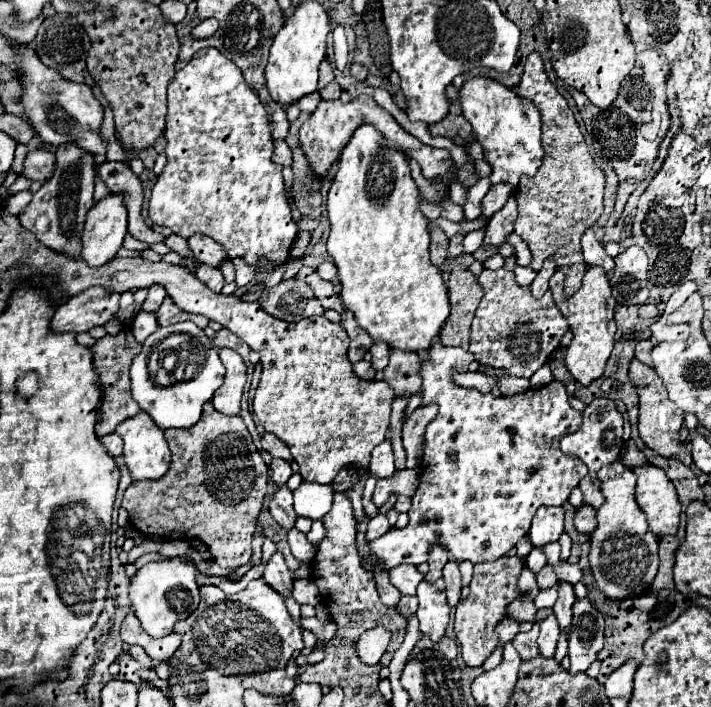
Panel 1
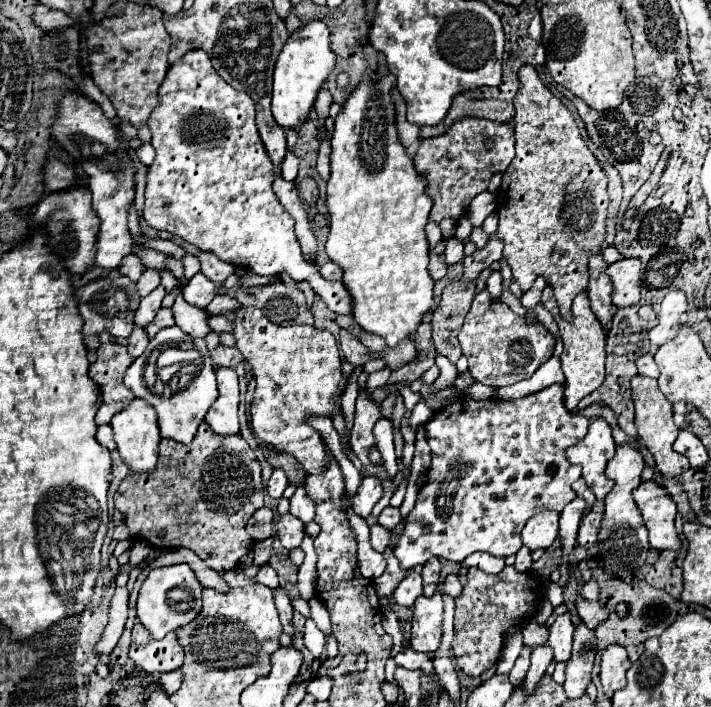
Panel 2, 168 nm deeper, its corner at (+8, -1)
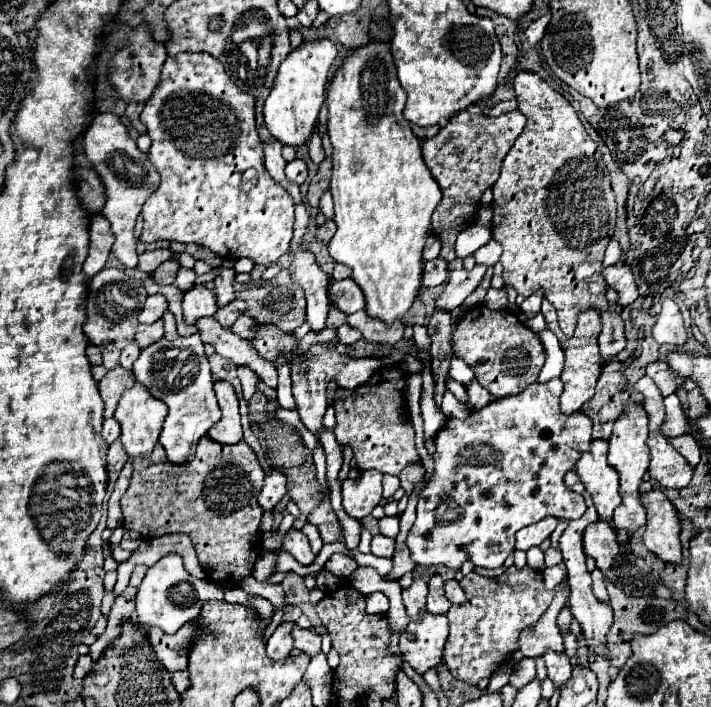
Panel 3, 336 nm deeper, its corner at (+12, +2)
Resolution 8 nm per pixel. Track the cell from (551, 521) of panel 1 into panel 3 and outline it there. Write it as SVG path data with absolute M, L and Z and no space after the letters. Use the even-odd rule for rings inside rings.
M544 517L538 523L532 523L528 527L522 527L516 533L516 549L528 551L530 547L540 545L544 539L548 539L552 535L552 531L554 531L556 525L558 525L558 519L556 517Z

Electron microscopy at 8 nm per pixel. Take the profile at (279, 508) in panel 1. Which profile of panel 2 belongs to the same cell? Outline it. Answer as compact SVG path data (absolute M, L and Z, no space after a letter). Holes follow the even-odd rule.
M288 514L288 516L278 516L276 520L276 534L278 534L278 540L280 544L286 548L286 550L294 550L302 544L306 532L304 532L304 522L298 520L296 516Z

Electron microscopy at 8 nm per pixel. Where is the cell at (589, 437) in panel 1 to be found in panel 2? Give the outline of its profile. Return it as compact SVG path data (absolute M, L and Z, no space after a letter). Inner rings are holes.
M594 418L584 440L566 450L566 458L572 464L582 466L582 478L594 490L598 502L604 502L606 494L612 490L612 480L606 478L604 468L614 456L616 444L612 430L604 418Z

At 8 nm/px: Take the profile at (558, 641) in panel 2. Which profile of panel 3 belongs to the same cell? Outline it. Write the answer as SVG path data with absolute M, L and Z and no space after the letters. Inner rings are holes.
M546 651L544 661L548 667L548 677L554 681L556 687L562 687L564 681L568 681L568 677L572 673L572 665L570 665L566 651L560 651L560 653L558 651Z

